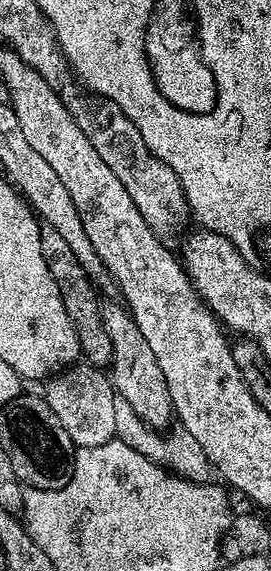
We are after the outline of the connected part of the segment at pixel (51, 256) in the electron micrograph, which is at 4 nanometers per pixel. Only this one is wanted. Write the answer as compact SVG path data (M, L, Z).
M41 223L40 241L42 242L42 258L46 258L50 278L54 278L54 282L62 294L62 302L66 306L66 314L72 320L83 359L87 363L97 366L111 365L112 343L110 334L106 334L106 326L102 322L101 301L96 300L95 290L97 291L97 289L94 287L93 280L86 274L86 270L80 265L78 258L74 258L74 250L70 250L70 246L62 239L62 234L58 234L58 230L54 230L54 226Z

